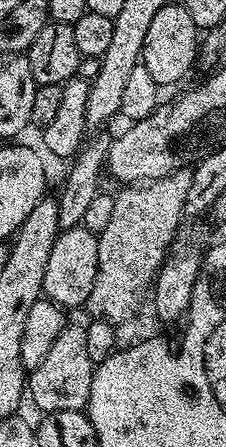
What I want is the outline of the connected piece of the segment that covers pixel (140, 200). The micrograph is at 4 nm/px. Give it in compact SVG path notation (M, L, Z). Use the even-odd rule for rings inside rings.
M181 169L161 179L143 185L128 185L115 192L110 225L98 233L98 269L94 273L94 289L90 289L86 304L89 316L121 325L139 309L143 299L145 302L146 292L168 258L172 241L185 218L184 206L191 176L191 170Z

